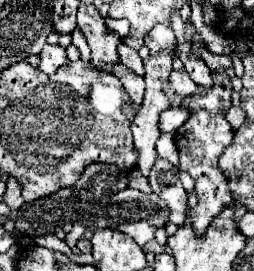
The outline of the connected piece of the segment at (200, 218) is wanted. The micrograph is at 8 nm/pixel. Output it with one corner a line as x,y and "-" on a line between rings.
226,70
212,72
212,80
214,80
212,88
198,86
194,94
182,98
182,106
188,108
190,116
188,116
186,124
180,126
174,134
176,144
178,144
178,156
180,156
178,168
188,172
194,178
196,194
200,200
198,206
194,206
190,210
190,222
192,222
196,234
204,234
206,228
210,226
210,222
222,212
222,208
226,204
234,202
230,186
228,186
228,176
218,166
218,158
222,156
222,152
230,146
230,142
234,138
232,126
224,118
226,110
230,108
232,84
230,84
230,78
226,76

